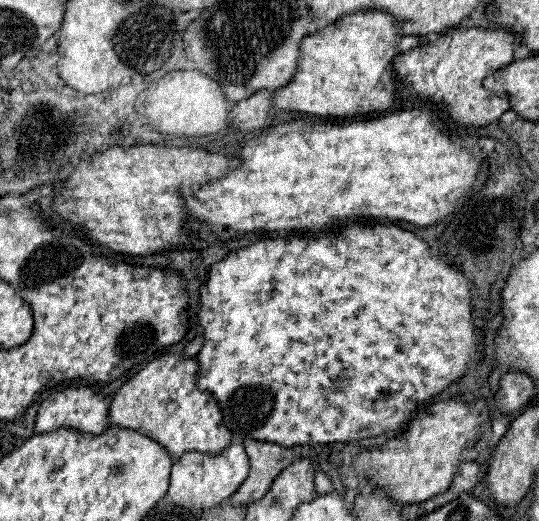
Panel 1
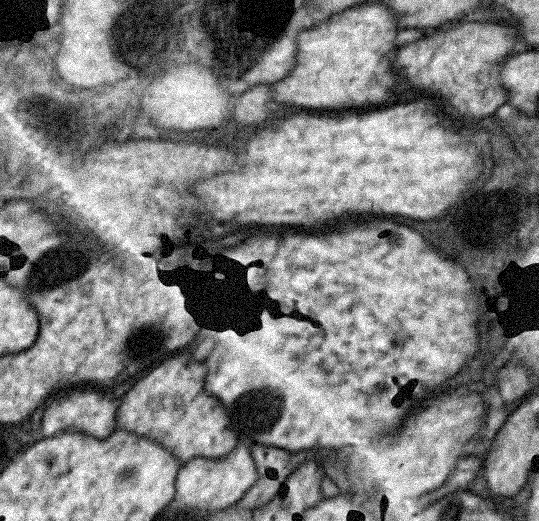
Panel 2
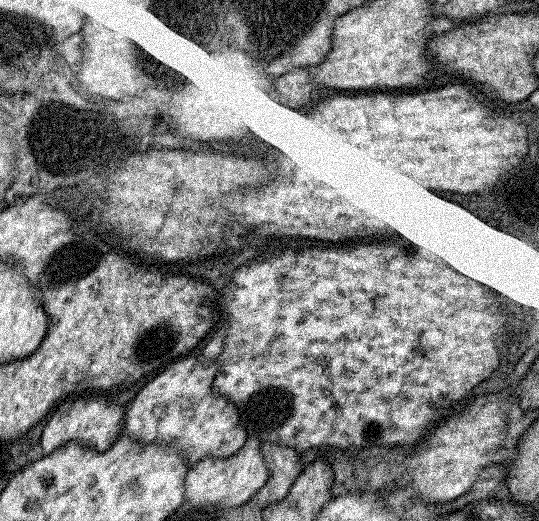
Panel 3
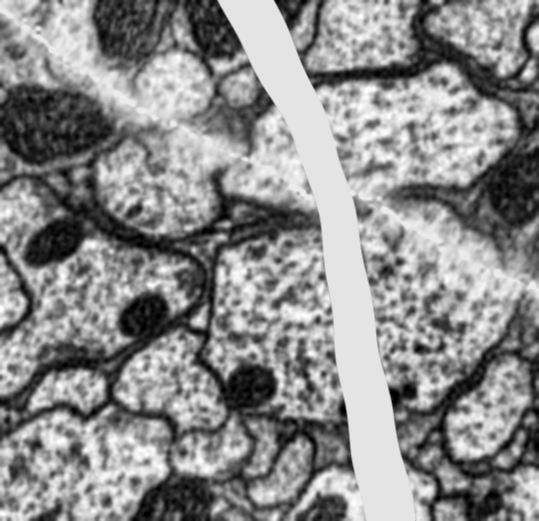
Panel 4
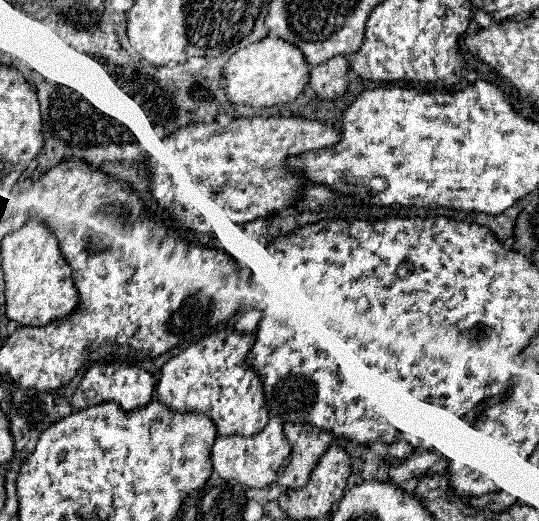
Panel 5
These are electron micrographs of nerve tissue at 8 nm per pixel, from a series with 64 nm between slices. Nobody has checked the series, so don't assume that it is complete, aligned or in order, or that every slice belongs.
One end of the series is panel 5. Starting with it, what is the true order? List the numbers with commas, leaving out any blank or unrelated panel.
5, 4, 3, 2, 1

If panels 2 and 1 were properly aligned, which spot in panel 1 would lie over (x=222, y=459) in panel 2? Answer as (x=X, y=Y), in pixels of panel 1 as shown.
(x=217, y=453)

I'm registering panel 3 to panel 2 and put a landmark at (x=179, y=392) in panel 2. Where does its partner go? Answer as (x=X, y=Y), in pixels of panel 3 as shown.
(x=185, y=397)

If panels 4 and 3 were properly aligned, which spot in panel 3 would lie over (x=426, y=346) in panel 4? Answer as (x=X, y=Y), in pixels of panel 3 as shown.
(x=415, y=379)

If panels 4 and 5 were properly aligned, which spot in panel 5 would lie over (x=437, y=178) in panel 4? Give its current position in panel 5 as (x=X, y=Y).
(x=466, y=198)

